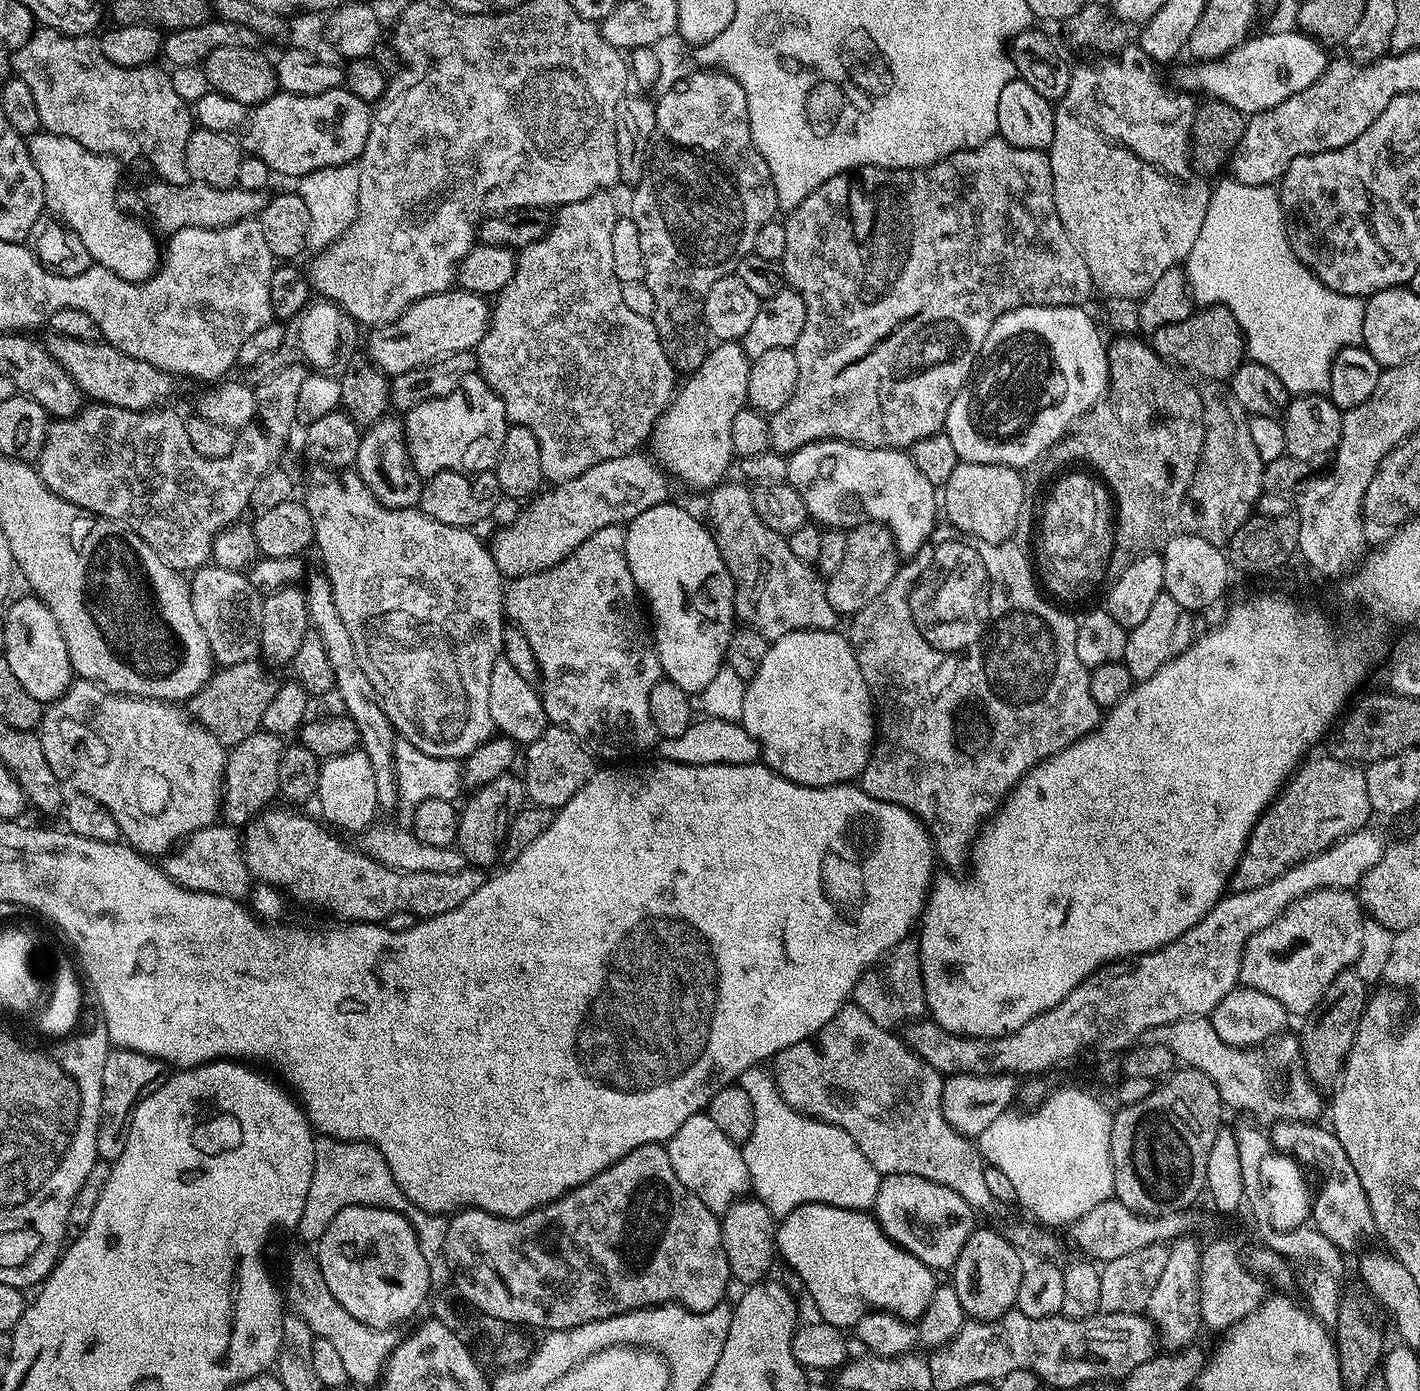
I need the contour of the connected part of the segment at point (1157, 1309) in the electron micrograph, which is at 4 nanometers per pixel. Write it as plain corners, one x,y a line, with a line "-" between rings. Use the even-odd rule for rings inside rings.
1189,1234
1171,1241
1168,1248
1166,1266
1158,1277
1146,1315
1152,1321
1153,1329
1158,1333
1158,1340
1165,1349
1183,1350
1197,1343
1196,1335
1202,1332
1200,1318
1200,1253
1201,1241

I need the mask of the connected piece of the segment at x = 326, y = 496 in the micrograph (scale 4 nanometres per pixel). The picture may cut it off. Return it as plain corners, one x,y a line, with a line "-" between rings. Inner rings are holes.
344,470
336,474
324,474
321,480
316,480
308,488
308,493
302,496
306,510
310,510
310,518
314,522
314,548
320,551
324,559
323,575
327,576
334,590
334,606
338,606
338,614
342,614
342,622
346,622
346,630
350,630
350,642
354,642
354,654
358,654
358,662
362,662
362,670
366,678
370,678
370,686
374,686
376,697
386,710
393,728
403,739
414,742
418,750
431,756
460,760
469,756
482,742
492,739
494,729
490,718
490,674
496,661
501,659
504,642
506,617
504,615
505,585
498,566
494,562
489,545
484,544
475,536
472,528
446,526
442,522
434,522
419,507
387,508
370,494
366,482
354,470

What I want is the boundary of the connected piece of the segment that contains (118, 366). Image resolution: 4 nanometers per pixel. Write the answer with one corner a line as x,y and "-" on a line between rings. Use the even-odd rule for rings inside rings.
55,334
49,337
46,340
49,354
58,361
62,370
66,370
66,374
70,374
70,378
74,378
89,401
146,412
163,405
160,403
172,396
173,373
158,370
150,366
150,362
142,362
142,358
130,358
107,342
78,340

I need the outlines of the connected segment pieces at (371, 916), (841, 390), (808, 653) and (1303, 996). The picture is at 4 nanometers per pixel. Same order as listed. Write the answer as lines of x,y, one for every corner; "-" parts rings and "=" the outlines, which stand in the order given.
276,807
265,808
243,825
242,851
249,874
253,881
271,886
289,897
292,895
300,904
313,904
316,908
325,908
341,916
341,921
374,924
384,922
396,911
406,911
417,918
446,914
446,910
462,906
462,902
466,902
466,898
470,898
470,894
474,894
474,890
478,890
478,886
482,886
486,879
485,873
480,873
483,871
476,866
465,866
457,872
400,872
397,868
388,868
355,847
347,848
339,840
339,835
333,834
327,827
319,828
310,817
303,816
300,810
=
993,138
982,142
974,149
964,149
958,153
952,153
944,160
938,161
928,168
918,169
890,169
863,167
849,171
847,174
838,175
822,182
818,190
811,192
808,197
796,207
793,212
787,213
783,221
786,230
786,254
782,261
782,271
785,281
791,288
800,293
802,302
806,302
806,326
802,326
802,334
798,334
798,342
795,346
796,361
798,362
798,382
794,386
794,394
782,410
771,413
768,421
768,443
771,451
781,454
797,452
802,446
813,444
819,440
844,440
848,444
861,444
863,448
895,448
908,450
914,442
918,442
927,436
933,436
941,431
946,422
946,414
954,402
954,398
964,389
964,383
971,376
976,366
976,359
980,356
982,342
986,342
986,334
990,334
990,326
1002,314
1006,314
1015,308
1024,308
1028,304
1043,304
1046,308
1074,308
1087,305
1087,300
1094,296
1094,285
1090,278
1090,270
1086,270
1086,262
1080,251
1076,249
1076,243
1066,234
1062,226
1062,218
1058,218
1058,210
1054,206
1054,190
1052,189
1052,171
1048,165
1048,157
1043,151
1034,148
1015,148
1010,142
999,138
=
791,632
771,641
762,664
747,681
739,723
760,743
763,763
790,782
829,788
855,781
862,774
878,735
874,701
858,670
858,658
847,635
831,632
=
1320,888
1309,896
1298,898
1277,920
1270,922
1270,926
1252,933
1242,954
1240,984
1245,988
1262,990
1262,994
1270,994
1270,998
1278,998
1278,1002
1282,1002
1284,1009
1293,1017
1307,1016
1328,995
1330,982
1357,963
1362,950
1364,921
1362,905
1355,891

